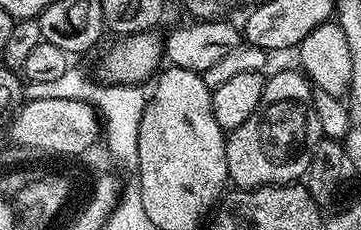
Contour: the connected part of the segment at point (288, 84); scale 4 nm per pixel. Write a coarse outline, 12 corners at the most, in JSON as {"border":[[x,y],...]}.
{"border":[[296,68],[270,76],[267,100],[228,134],[237,189],[304,178],[311,137]]}

